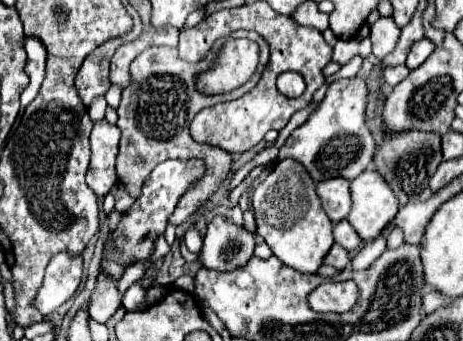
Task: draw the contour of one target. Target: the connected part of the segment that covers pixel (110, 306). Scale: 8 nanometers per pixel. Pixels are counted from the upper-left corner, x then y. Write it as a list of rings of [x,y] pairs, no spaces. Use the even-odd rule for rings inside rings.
[[[99,274],[95,288],[93,288],[91,306],[89,306],[91,318],[97,322],[105,322],[121,306],[121,300],[123,296],[117,288],[117,282],[111,282],[107,276]]]

